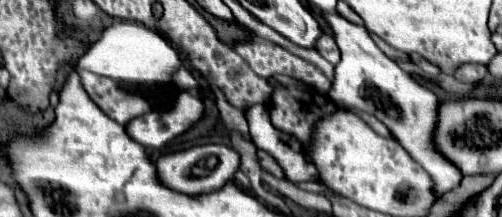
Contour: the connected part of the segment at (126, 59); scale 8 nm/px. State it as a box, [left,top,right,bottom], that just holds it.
[77,22,181,86]

